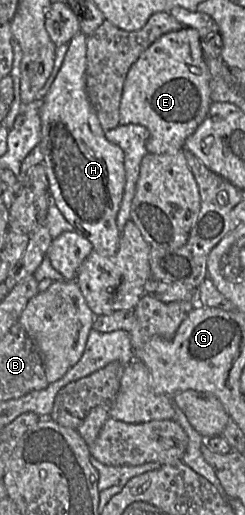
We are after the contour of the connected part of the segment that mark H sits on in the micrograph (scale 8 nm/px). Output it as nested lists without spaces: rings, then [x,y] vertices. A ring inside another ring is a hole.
[[[77,33],[70,41],[69,47],[65,54],[62,66],[53,81],[49,91],[42,99],[43,104],[40,109],[40,119],[41,119],[41,142],[40,146],[43,151],[44,155],[44,165],[46,168],[47,178],[48,178],[48,192],[51,196],[52,203],[54,203],[64,218],[74,227],[74,231],[84,236],[93,247],[93,251],[97,252],[101,256],[111,256],[115,254],[118,249],[120,232],[117,229],[117,214],[119,211],[119,207],[121,204],[124,186],[125,186],[125,171],[124,171],[124,153],[123,150],[117,146],[109,142],[105,138],[105,132],[101,128],[99,120],[91,107],[89,102],[87,93],[86,93],[86,85],[85,85],[85,77],[86,77],[86,52],[87,52],[87,45],[86,45],[87,36],[83,33]]]

